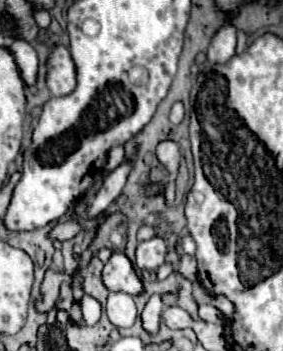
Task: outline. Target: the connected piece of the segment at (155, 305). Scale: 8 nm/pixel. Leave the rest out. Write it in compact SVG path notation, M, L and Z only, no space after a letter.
M152 295L148 299L148 303L144 305L144 311L140 313L142 319L142 327L144 331L148 331L150 335L156 335L160 331L160 315L162 315L162 299L160 295Z

